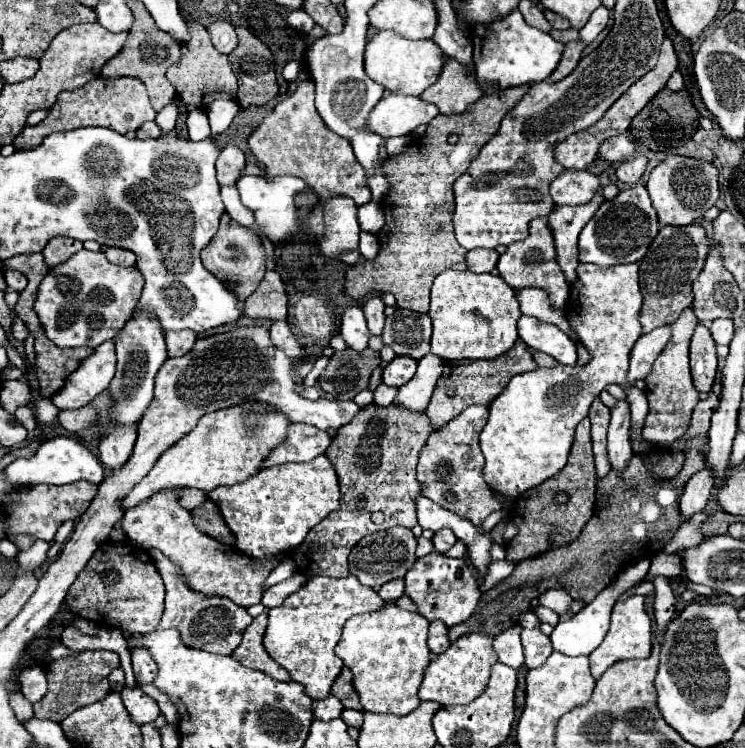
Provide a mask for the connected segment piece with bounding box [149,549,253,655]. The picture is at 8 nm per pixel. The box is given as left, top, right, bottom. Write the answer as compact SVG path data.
M151 549L149 551L157 571L161 573L165 587L167 587L167 597L165 597L165 611L163 611L163 619L159 623L157 629L169 629L175 627L181 633L181 641L187 647L193 649L201 649L201 651L209 651L209 653L219 653L219 655L231 655L237 645L241 643L241 635L245 631L245 627L253 621L253 617L247 613L245 607L235 605L231 599L223 599L219 595L201 595L199 591L191 589L183 577L183 573L179 571L179 565L175 565L171 559L163 557L163 553L159 553L159 549Z

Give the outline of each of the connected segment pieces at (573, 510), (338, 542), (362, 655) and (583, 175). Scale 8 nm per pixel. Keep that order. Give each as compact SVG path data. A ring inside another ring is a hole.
M585 417L575 431L575 441L569 453L569 461L565 469L561 469L555 477L547 479L539 487L533 487L517 497L515 505L509 513L511 521L519 527L519 533L513 541L507 543L507 559L513 563L519 563L523 559L535 557L539 553L557 549L559 545L569 545L577 539L583 525L591 519L591 513L595 513L595 485L597 485L597 473L595 473L595 461L591 451L591 435L589 435L589 419ZM557 493L567 493L569 503L557 505L553 499Z
M369 405L361 409L349 425L337 431L325 455L329 457L339 477L341 509L313 527L303 545L289 553L289 557L297 563L297 573L303 573L305 577L347 577L347 557L359 539L381 529L391 529L395 525L409 529L417 525L415 497L421 493L421 485L417 481L415 467L419 453L431 433L433 427L425 413L411 413L403 407L399 409L397 405ZM375 511L385 515L381 525L371 521L371 513Z
M395 603L373 613L353 615L345 623L335 651L353 673L353 687L365 713L407 715L417 709L421 703L417 691L423 681L423 671L431 661L427 629L429 623L419 613L403 611Z
M565 171L551 183L551 197L557 205L583 205L599 191L599 179L589 171Z

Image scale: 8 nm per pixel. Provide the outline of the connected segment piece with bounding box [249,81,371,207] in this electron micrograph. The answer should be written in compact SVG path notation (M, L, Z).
M303 81L293 95L277 103L277 107L263 119L263 123L249 137L249 149L259 159L259 163L265 165L267 177L299 177L319 195L321 201L327 201L337 193L351 197L357 207L371 201L367 171L359 165L351 149L351 143L329 131L315 109L313 81Z

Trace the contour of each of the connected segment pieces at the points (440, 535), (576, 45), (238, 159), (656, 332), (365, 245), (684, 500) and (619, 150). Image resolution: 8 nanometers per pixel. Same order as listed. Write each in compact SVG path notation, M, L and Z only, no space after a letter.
M441 529L441 531L437 531L435 537L433 537L433 545L435 545L435 551L437 551L437 553L449 551L449 549L455 545L455 541L457 541L457 537L453 535L451 529Z
M573 41L573 43L567 43L565 45L565 51L563 51L563 57L561 57L561 63L557 65L557 69L553 71L553 75L549 77L549 81L557 83L561 81L563 77L567 77L579 63L581 59L581 53L583 53L583 45L579 41Z
M225 147L217 159L217 181L221 187L235 185L245 167L245 155L237 147Z
M663 325L653 329L647 335L641 335L631 351L631 369L629 369L629 383L633 385L637 379L645 379L651 371L653 361L663 351L667 341L671 339L671 327Z
M361 231L361 245L359 245L359 253L367 259L375 259L379 251L379 245L377 245L377 239L373 233L367 233L367 231Z
M705 465L685 485L685 493L681 497L681 515L689 519L693 513L705 509L709 503L713 487L715 487L715 481L711 481L711 471Z
M615 135L611 139L607 139L601 147L599 147L598 156L603 159L615 163L622 162L622 159L635 155L637 151L637 143L627 139L625 135Z

